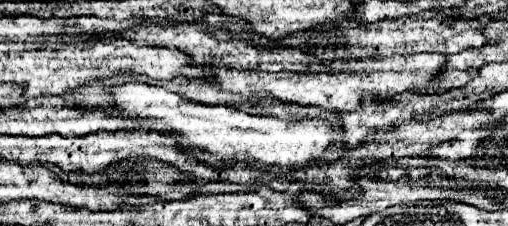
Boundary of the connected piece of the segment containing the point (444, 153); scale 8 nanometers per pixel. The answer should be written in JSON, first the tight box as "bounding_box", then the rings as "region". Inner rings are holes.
{"bounding_box":[429,130,481,160],"region":[[[465,130],[459,134],[455,140],[449,140],[437,148],[431,148],[429,156],[435,158],[449,158],[449,160],[459,160],[459,158],[473,158],[475,148],[481,140],[481,130]]]}

